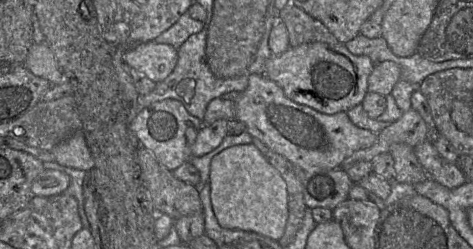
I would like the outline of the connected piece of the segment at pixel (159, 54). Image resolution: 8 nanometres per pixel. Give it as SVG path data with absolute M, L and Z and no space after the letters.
M136 42L136 47L124 50L123 60L126 66L143 73L155 83L163 81L174 70L178 50L169 44L149 42Z

